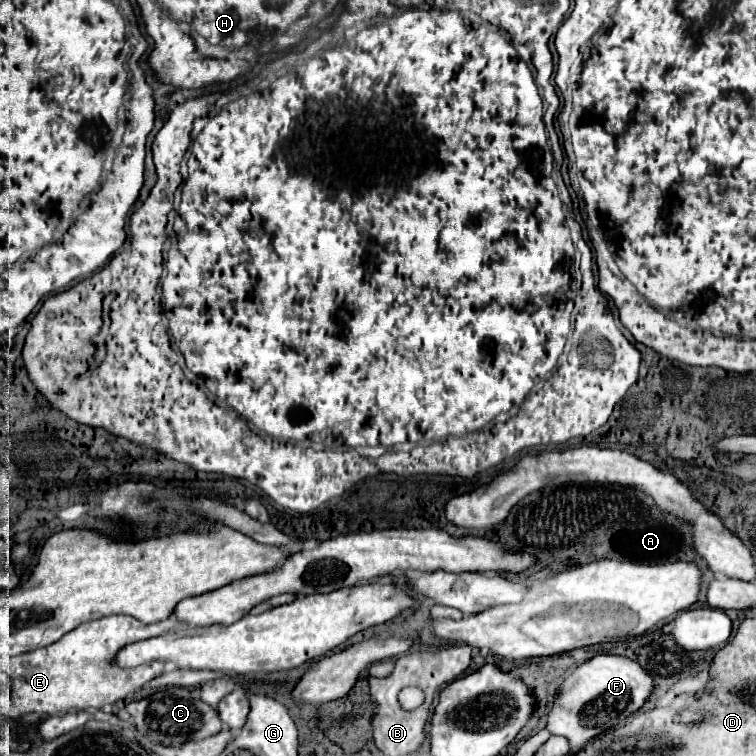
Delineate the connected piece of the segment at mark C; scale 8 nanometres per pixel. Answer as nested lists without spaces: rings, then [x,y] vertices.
[[[214,680],[214,682],[206,682],[206,686],[202,686],[200,690],[200,700],[188,690],[188,688],[164,688],[144,700],[138,702],[130,702],[126,706],[126,710],[130,712],[136,730],[150,742],[160,744],[160,746],[172,746],[178,748],[184,742],[190,740],[204,740],[208,736],[214,736],[222,730],[222,722],[218,718],[218,714],[214,712],[214,708],[218,706],[218,702],[230,694],[236,688],[236,684],[232,680]]]

